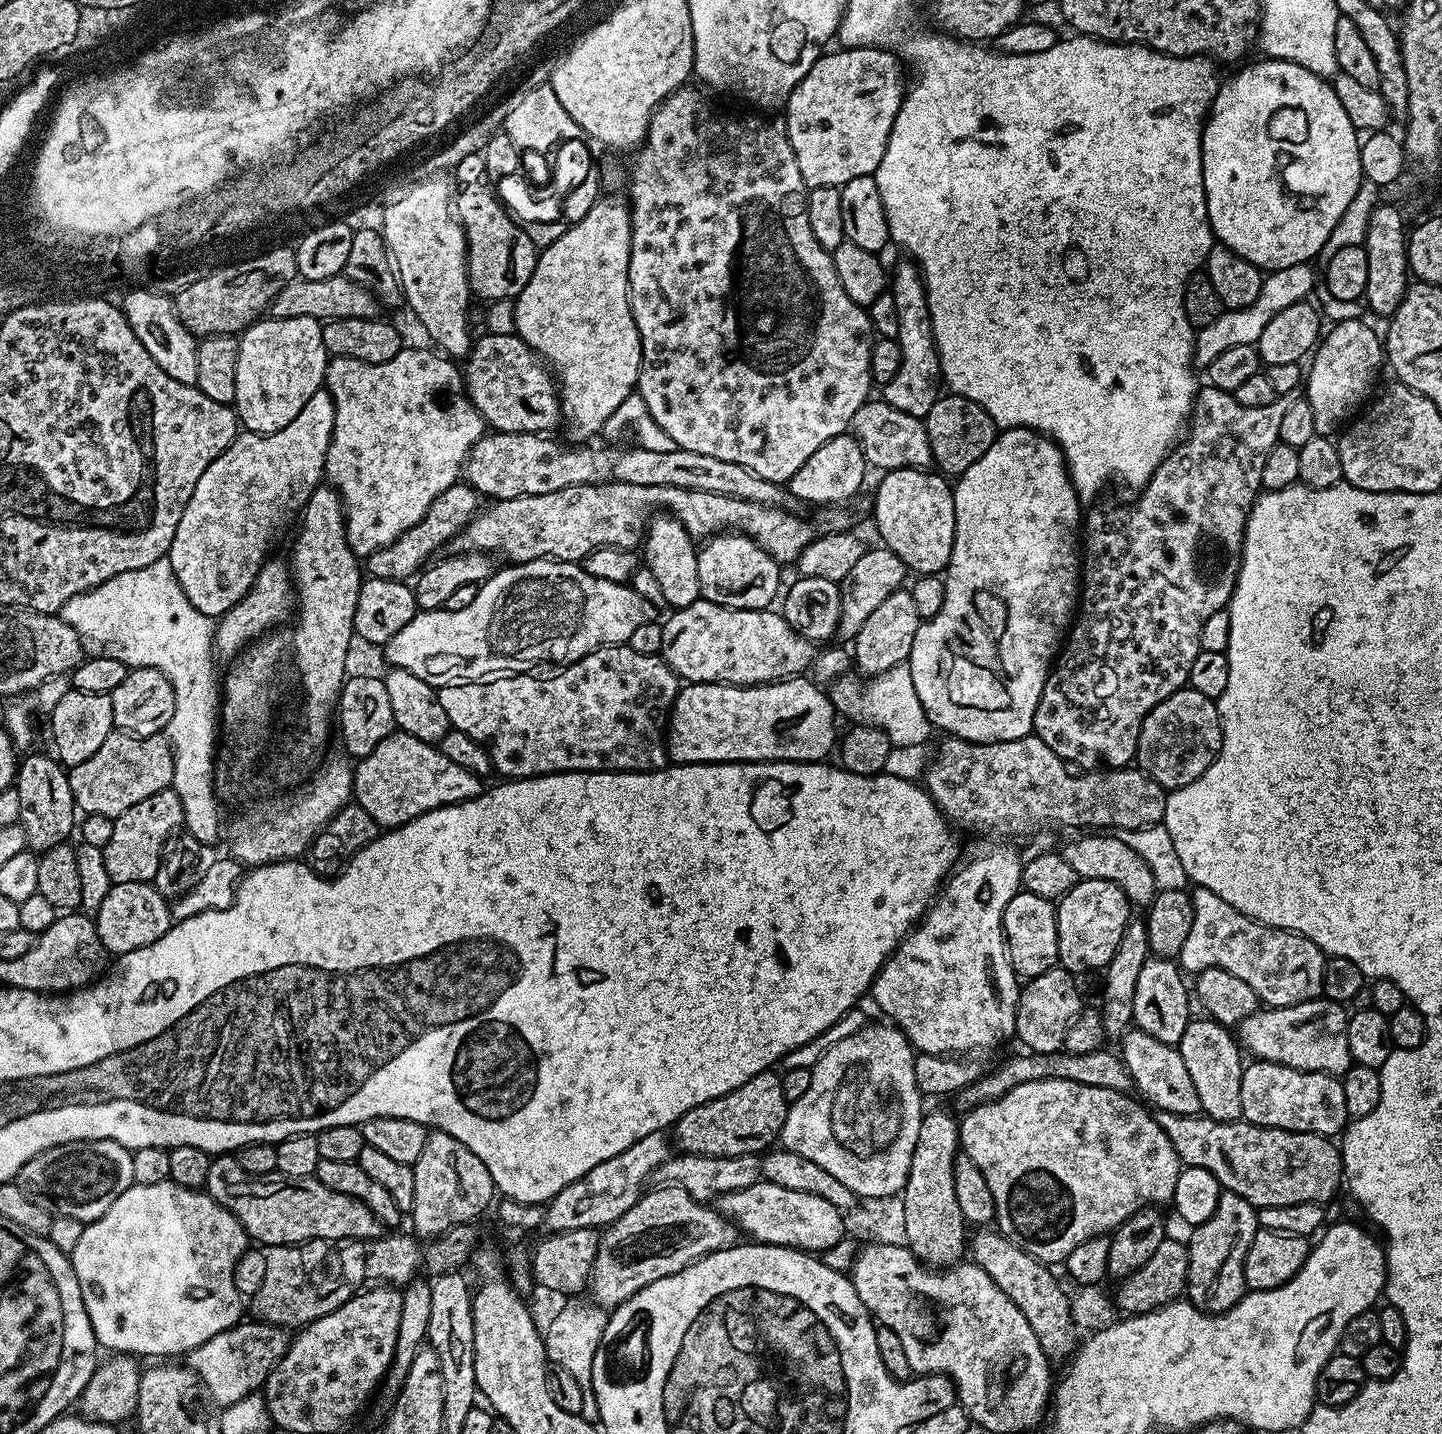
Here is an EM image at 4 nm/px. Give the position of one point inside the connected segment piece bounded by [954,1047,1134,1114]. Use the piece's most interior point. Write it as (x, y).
(1102, 1068)

